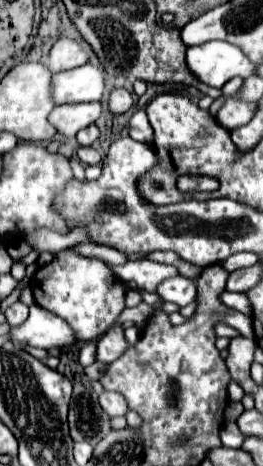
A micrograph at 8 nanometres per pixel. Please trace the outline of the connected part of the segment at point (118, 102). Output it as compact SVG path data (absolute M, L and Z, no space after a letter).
M117 87L109 97L109 109L113 113L125 113L125 111L133 109L133 93L129 93L123 87Z

